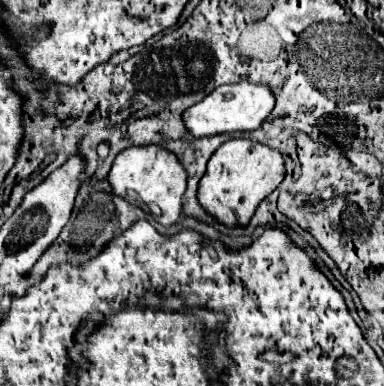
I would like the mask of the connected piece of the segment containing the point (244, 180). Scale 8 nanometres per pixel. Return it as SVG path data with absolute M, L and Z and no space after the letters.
M228 140L210 158L206 174L198 184L200 206L224 226L248 226L258 204L284 180L280 152L250 140Z

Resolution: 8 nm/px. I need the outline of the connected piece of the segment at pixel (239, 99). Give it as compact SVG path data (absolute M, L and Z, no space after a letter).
M240 82L240 84L218 86L204 100L200 100L192 108L188 108L182 116L182 120L194 138L208 138L208 136L216 136L216 134L256 130L266 120L266 116L272 112L272 108L274 108L274 96L268 86Z

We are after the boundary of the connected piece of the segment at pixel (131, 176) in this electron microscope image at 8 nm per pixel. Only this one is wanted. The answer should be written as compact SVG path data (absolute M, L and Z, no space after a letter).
M132 146L120 152L108 172L108 184L116 196L124 196L136 208L150 212L148 204L160 206L160 216L156 218L162 226L172 226L182 216L182 194L186 190L186 172L178 164L176 156L160 146Z

